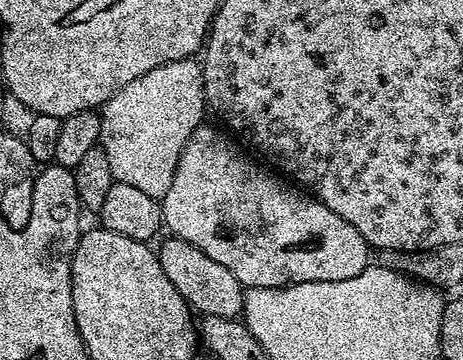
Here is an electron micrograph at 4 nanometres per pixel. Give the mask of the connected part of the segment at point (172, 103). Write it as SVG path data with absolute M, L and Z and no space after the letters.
M196 60L172 61L163 63L147 75L139 75L139 79L131 79L127 87L123 87L111 99L105 102L100 110L101 140L99 147L107 155L107 163L111 163L111 175L114 181L127 183L130 187L145 192L147 195L164 199L173 182L175 167L185 150L187 139L206 120L207 102L205 100L205 84L201 74L201 65Z

